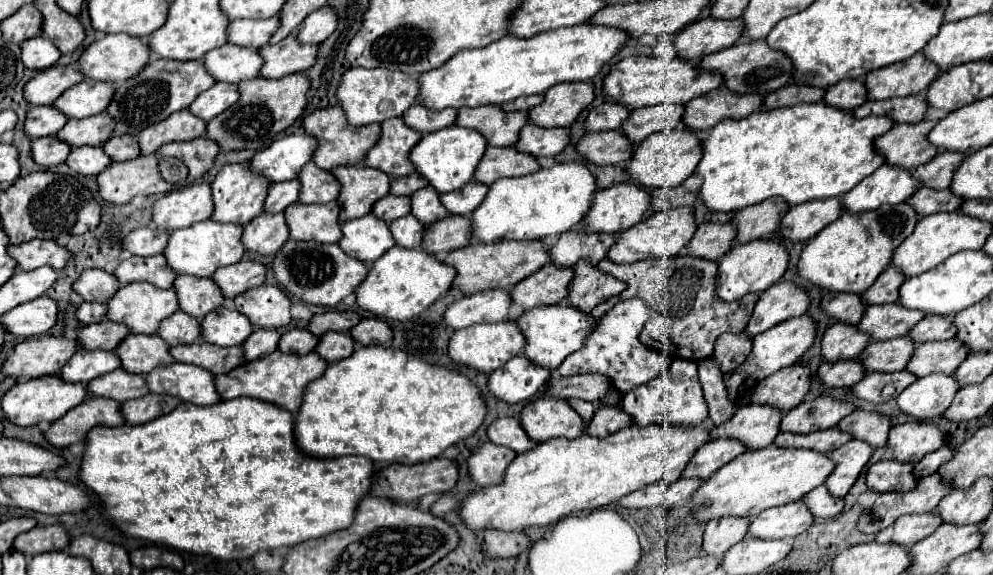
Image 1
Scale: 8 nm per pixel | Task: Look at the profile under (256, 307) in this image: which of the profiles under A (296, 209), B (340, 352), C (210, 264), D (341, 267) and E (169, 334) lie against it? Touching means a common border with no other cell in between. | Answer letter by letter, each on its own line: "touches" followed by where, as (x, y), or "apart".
A: apart
B: apart
C: apart
D: touches (285, 292)
E: apart

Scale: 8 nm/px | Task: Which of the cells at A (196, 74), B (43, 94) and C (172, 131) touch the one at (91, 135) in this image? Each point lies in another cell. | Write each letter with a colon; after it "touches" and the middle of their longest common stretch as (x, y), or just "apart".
A: touches (113, 120)
B: apart
C: apart

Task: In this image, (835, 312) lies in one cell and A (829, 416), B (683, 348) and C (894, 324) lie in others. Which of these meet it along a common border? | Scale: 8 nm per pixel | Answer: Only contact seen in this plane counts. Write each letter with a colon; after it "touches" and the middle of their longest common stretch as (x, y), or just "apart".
A: apart
B: apart
C: touches (861, 316)

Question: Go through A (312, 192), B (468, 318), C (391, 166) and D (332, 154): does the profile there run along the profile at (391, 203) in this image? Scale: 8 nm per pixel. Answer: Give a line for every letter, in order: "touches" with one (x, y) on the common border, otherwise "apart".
A: apart
B: apart
C: apart
D: apart

